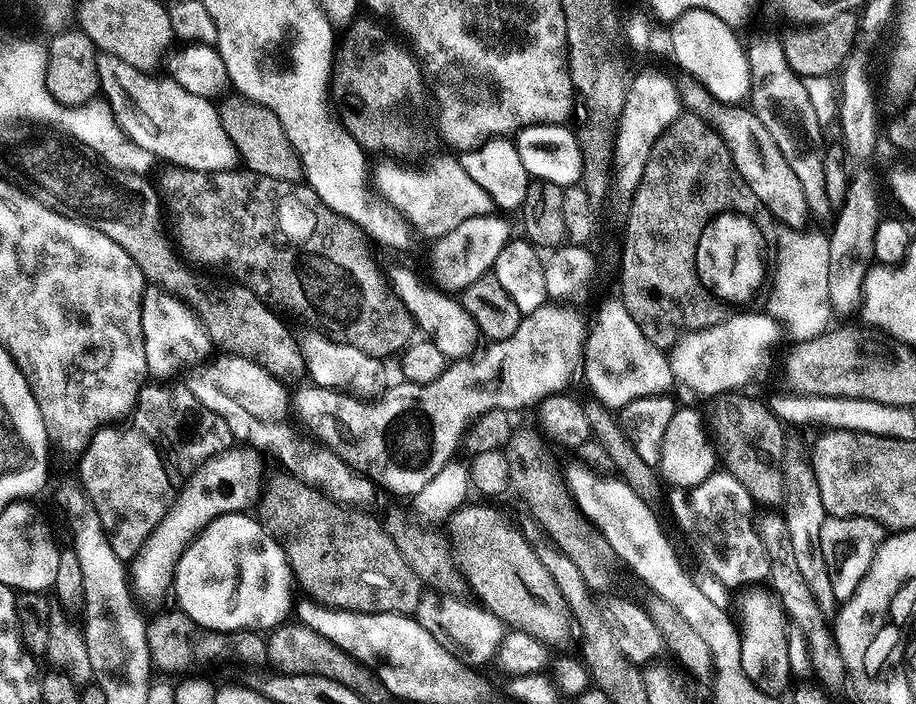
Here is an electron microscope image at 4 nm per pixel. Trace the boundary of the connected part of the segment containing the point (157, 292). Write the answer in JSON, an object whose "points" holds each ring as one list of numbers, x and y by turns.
{"points":[[155,286,145,287,142,298,142,338,146,346,148,376,156,382,172,382,179,372,195,370,213,355,214,345,206,330,174,294]]}

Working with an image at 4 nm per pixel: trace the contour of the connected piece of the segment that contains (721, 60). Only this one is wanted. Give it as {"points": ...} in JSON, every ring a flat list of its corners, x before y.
{"points":[[691,8,684,11,671,21,670,28,670,48,677,64,686,72,691,79,701,83,710,95,726,104,741,103,747,99,750,92,750,66,745,45,742,46,738,40,735,29,722,22,717,15,710,14,709,11]]}

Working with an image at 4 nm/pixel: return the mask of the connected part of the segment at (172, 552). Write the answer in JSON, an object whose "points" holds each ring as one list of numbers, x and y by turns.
{"points":[[228,446,209,456,183,481,172,507,149,534,139,554,130,561,130,588,141,605,156,604,172,592,172,580,182,554,190,541,207,524,214,522,214,518,231,512,247,513,257,507,266,480,263,459,265,457,251,446]]}

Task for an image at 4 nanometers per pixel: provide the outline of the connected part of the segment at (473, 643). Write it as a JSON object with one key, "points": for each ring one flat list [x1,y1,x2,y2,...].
{"points":[[431,590,421,591,420,598,416,601,414,615,416,621,432,634,447,651,452,652,456,657,463,658,472,666,482,666,480,664,486,663,487,660,489,663,495,657,506,633,506,626,497,616,487,612,479,603,471,602,472,604,467,604,466,601,460,599,464,598,456,594,441,594]]}

